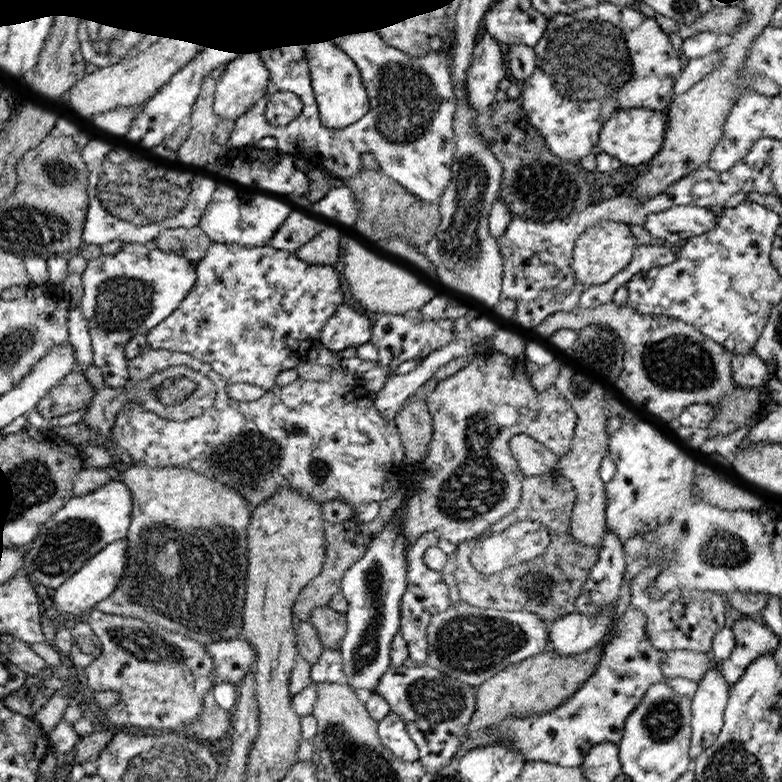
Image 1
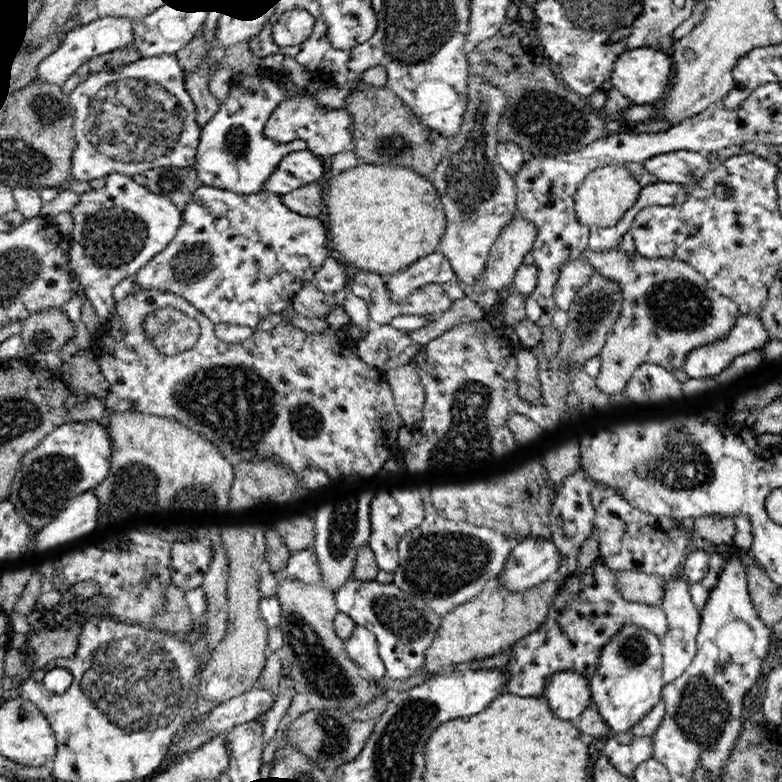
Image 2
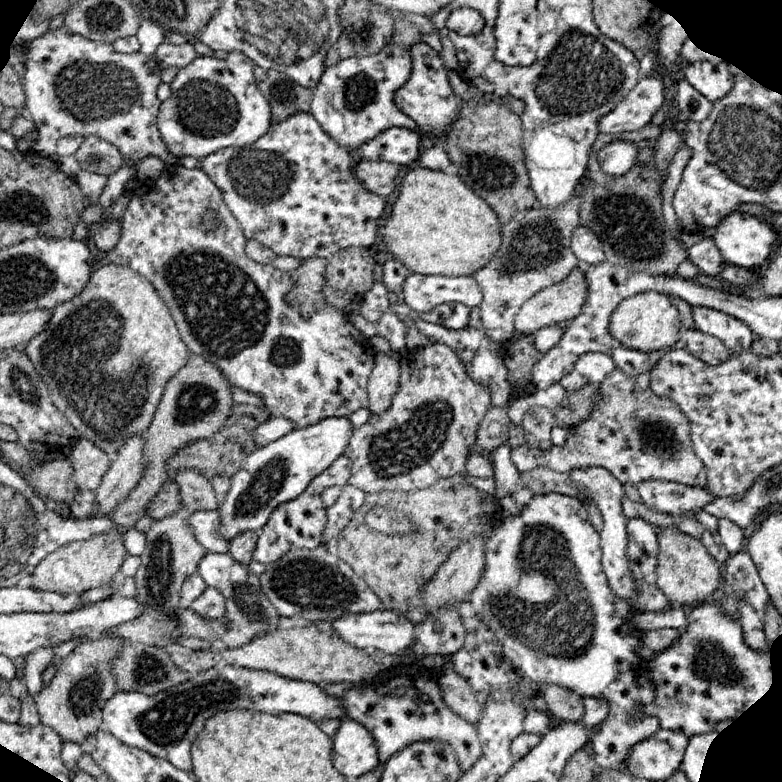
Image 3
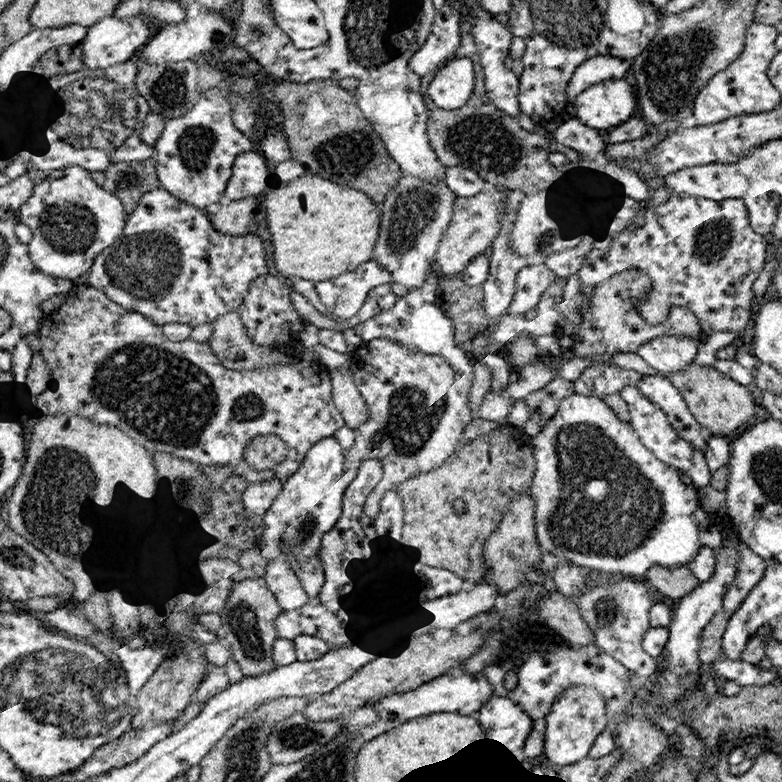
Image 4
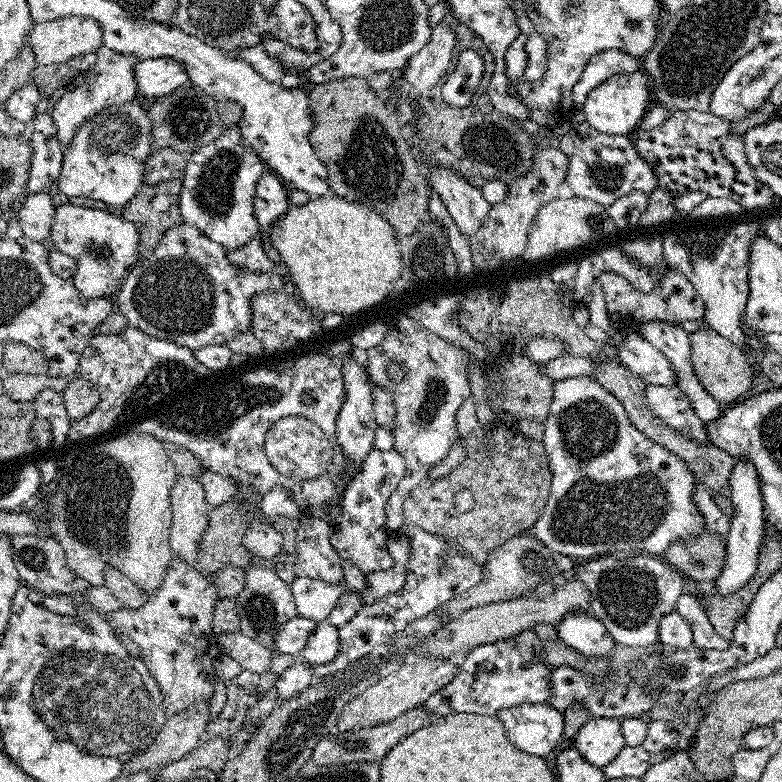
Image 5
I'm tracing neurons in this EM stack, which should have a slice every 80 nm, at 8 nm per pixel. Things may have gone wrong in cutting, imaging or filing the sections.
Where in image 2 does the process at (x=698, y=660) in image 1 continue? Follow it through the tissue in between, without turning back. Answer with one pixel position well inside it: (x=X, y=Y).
(x=635, y=587)

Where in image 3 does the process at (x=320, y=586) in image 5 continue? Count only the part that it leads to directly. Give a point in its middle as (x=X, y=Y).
(x=205, y=524)

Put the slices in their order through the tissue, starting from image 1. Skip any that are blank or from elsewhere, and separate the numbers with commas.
1, 2, 3, 4, 5

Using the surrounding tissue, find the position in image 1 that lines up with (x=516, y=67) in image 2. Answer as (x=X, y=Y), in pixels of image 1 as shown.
(x=504, y=142)

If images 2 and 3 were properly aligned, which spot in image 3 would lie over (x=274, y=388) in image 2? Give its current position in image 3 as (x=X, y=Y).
(x=270, y=315)

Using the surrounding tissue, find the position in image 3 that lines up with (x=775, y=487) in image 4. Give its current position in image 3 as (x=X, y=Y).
(x=698, y=665)

